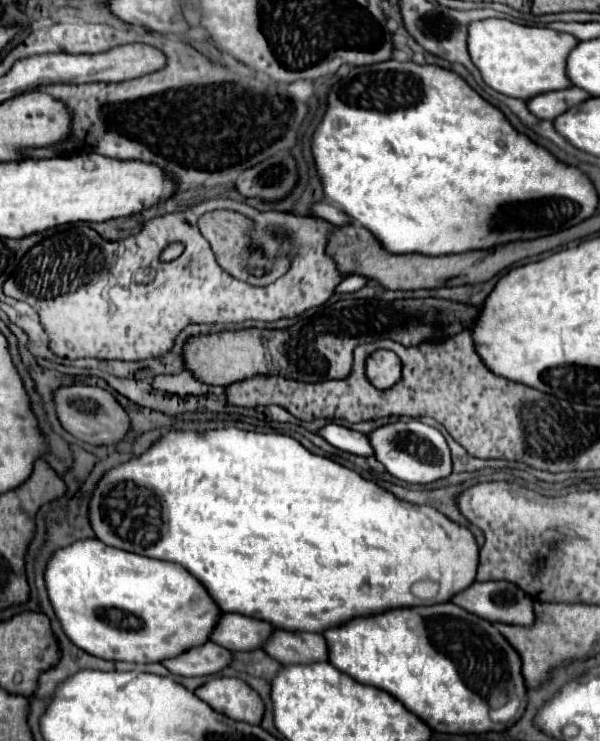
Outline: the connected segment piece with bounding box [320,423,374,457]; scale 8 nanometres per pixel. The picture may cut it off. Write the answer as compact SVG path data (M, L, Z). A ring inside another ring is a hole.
M326 425L320 429L320 435L334 447L342 449L342 451L348 451L352 455L360 455L360 457L372 457L374 455L374 449L370 445L370 439L358 431L352 431L352 429L346 429L342 425Z

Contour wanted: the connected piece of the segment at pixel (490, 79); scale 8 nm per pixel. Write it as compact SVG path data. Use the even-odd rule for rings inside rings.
M508 19L474 21L468 29L468 51L474 65L480 69L482 79L492 89L524 101L546 91L572 87L566 75L566 59L578 43L580 41L570 33L546 27L528 27Z

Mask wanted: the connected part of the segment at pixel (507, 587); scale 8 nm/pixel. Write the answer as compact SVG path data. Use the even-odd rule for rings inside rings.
M486 581L486 583L474 583L470 585L466 591L458 593L452 603L456 603L458 607L464 607L466 611L484 617L492 623L506 623L506 625L522 625L522 627L530 627L536 621L534 615L534 599L520 589L516 583L510 581Z

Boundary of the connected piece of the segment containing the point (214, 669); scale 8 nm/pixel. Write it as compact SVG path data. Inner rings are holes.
M204 643L200 647L194 647L174 659L166 659L164 667L182 677L206 677L222 671L232 661L232 651L224 649L218 643Z

